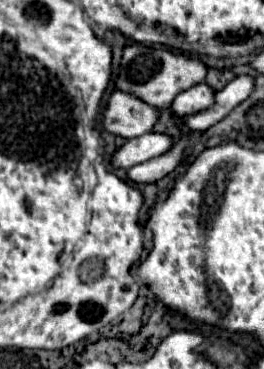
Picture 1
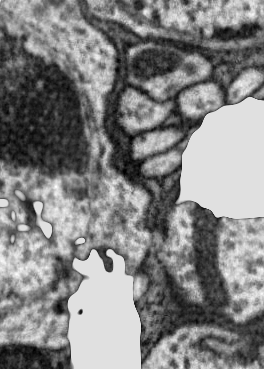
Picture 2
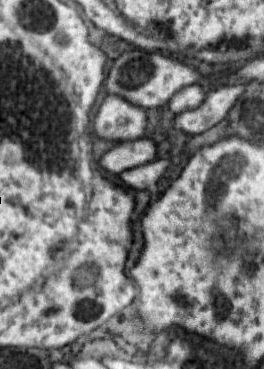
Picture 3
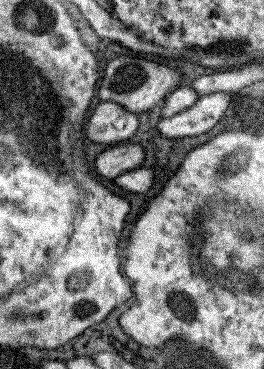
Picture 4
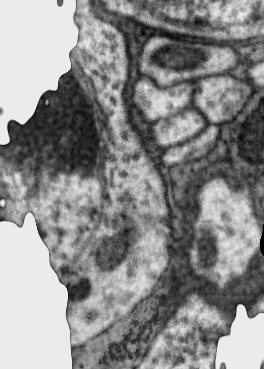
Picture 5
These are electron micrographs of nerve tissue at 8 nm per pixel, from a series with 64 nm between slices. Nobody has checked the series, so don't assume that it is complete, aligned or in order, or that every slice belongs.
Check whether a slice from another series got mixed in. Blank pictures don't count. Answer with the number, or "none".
none

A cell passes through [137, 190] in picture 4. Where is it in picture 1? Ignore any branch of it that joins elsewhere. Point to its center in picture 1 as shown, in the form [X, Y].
[148, 173]

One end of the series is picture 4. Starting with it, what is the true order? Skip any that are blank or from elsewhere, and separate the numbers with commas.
4, 3, 1, 2, 5

